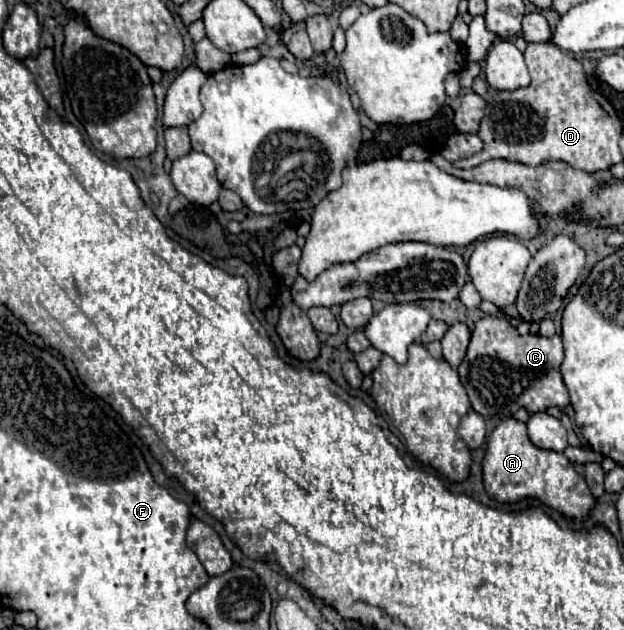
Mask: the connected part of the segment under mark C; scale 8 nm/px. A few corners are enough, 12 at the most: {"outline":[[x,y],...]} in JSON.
{"outline":[[485,315],[459,365],[473,411],[569,405],[561,335]]}

